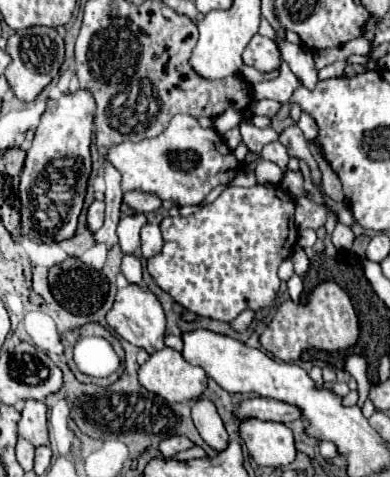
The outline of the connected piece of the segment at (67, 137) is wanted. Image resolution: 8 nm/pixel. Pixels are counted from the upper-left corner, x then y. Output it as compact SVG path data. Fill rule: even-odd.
M79 89L75 93L67 93L61 95L59 99L47 99L47 107L45 113L41 117L41 123L35 131L35 139L31 149L27 151L27 159L25 159L25 167L23 167L23 175L20 176L19 184L19 200L21 201L21 229L24 236L31 236L43 242L63 241L73 237L75 233L75 225L77 225L77 217L85 199L85 185L87 185L87 177L91 173L91 155L89 155L89 145L91 145L91 127L93 127L93 115L95 115L95 99L91 95L91 91L87 89ZM63 157L71 157L77 163L77 177L79 181L75 183L77 191L73 193L73 199L69 203L69 211L67 211L67 219L61 223L61 227L57 227L53 233L49 234L43 231L37 231L35 218L31 211L31 198L29 192L35 184L37 175L47 167L47 163L51 163L53 159L63 159Z

